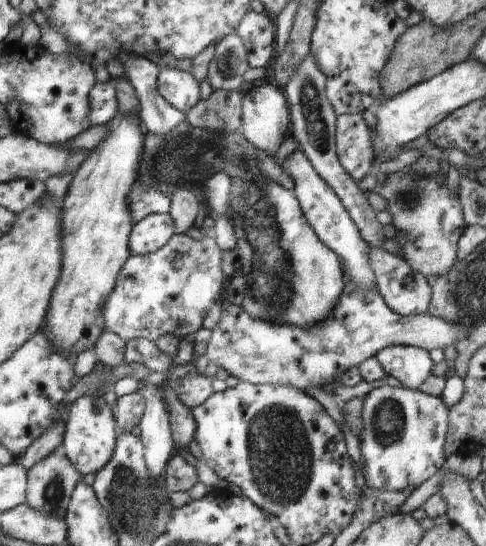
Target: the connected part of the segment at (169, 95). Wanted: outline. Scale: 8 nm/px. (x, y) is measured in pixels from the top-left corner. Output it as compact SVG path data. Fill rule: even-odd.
M164 66L157 77L157 90L172 107L186 114L201 100L199 83L192 73Z

